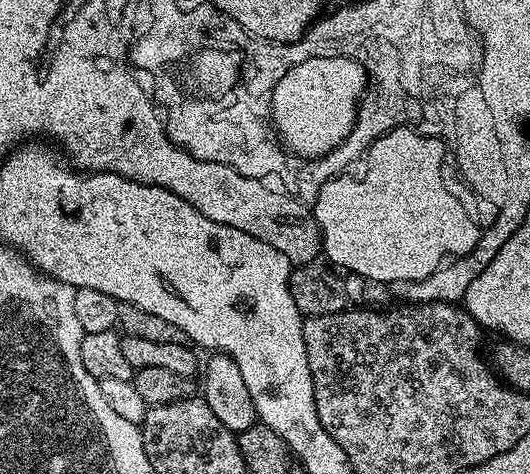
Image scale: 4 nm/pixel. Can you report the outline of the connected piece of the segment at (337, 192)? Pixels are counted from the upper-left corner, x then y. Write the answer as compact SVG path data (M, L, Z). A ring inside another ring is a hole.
M394 128L373 142L365 157L366 164L360 180L354 180L351 174L327 180L313 207L323 239L322 255L328 256L337 267L355 276L364 276L375 286L416 284L452 258L469 254L477 246L481 224L475 221L475 212L471 209L471 190L463 183L446 142L435 136L423 136L412 128ZM379 256L400 256L403 260L379 260Z

